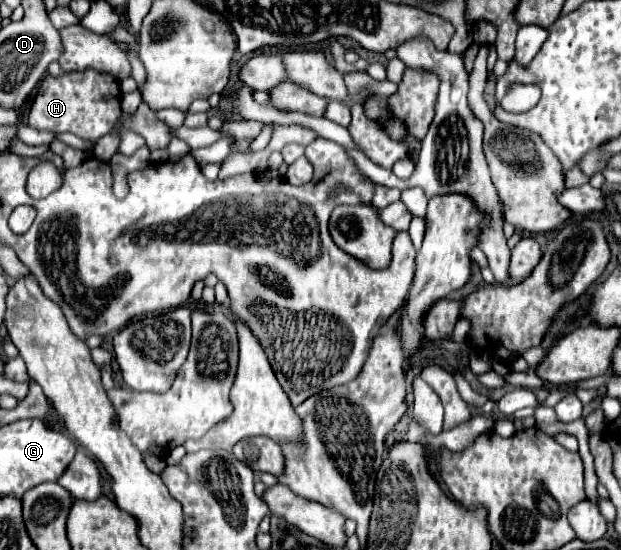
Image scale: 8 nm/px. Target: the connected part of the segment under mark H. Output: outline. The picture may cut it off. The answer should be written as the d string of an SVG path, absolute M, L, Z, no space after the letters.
M86 69L86 73L62 73L58 77L46 75L32 103L28 125L38 131L54 131L54 133L68 131L82 139L98 141L102 135L110 133L112 125L118 121L122 113L118 89L120 85L118 81L114 81L114 77L98 73L96 69Z

